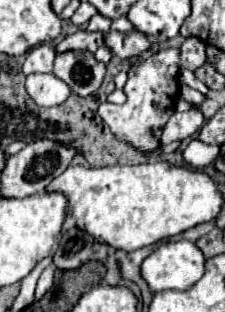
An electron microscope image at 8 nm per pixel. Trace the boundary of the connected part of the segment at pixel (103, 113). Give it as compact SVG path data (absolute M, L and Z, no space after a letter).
M178 49L158 51L142 63L136 63L128 71L128 81L124 85L127 101L122 105L101 103L98 115L110 127L110 131L122 139L132 143L136 149L152 151L160 145L156 137L150 135L152 127L164 127L170 115L174 113L176 99L178 99Z

